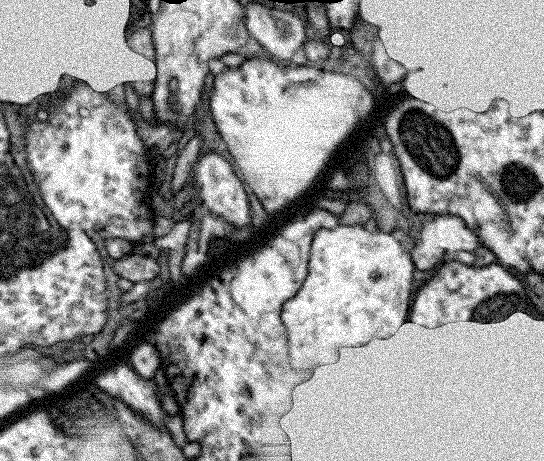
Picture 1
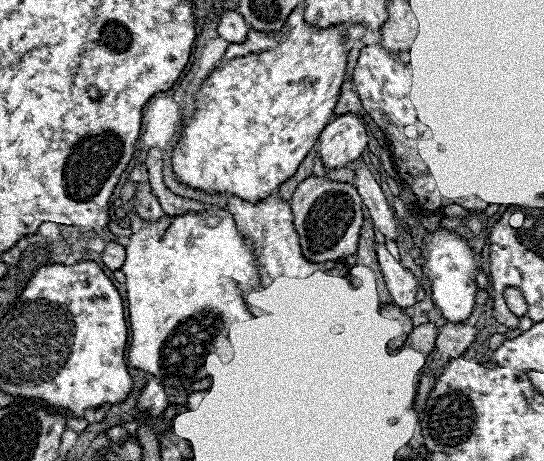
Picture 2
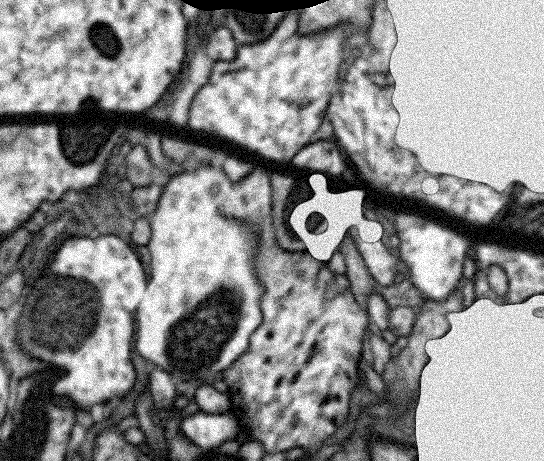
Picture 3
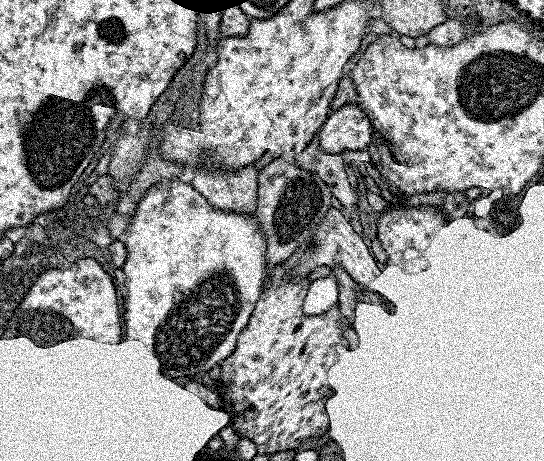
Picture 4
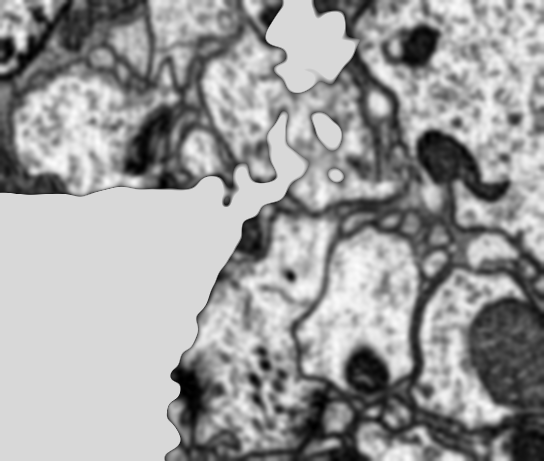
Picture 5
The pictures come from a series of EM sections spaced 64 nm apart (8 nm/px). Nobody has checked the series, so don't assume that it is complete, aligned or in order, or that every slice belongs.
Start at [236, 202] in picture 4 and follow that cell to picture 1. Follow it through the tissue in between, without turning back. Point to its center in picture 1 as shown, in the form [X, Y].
[226, 358]

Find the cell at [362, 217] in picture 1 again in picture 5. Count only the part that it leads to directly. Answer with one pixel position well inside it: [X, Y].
[411, 225]

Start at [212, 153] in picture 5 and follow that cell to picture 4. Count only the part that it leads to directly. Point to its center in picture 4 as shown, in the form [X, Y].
[346, 130]

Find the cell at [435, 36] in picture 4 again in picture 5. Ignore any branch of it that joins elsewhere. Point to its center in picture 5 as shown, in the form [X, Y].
[102, 58]

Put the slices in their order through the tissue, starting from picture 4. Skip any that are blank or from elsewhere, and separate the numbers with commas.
4, 3, 2, 5, 1

